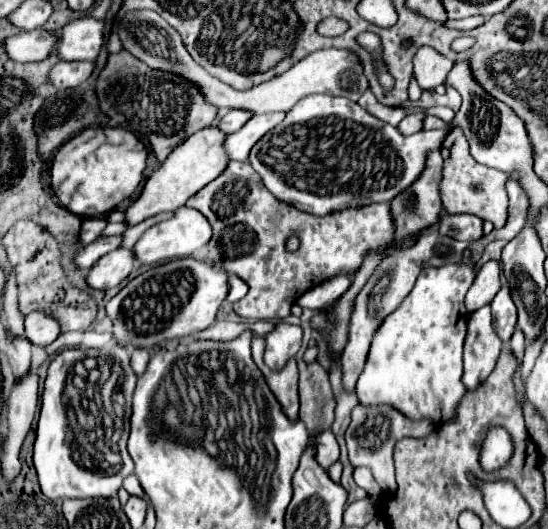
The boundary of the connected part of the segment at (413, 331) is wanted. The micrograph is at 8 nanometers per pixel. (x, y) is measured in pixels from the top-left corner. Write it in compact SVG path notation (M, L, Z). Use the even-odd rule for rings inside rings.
M467 260L463 264L447 264L439 268L423 268L415 288L401 302L401 306L381 324L375 340L371 344L365 368L357 380L355 392L361 404L389 404L405 412L411 420L431 420L433 424L451 422L457 414L457 406L465 396L467 388L461 382L463 374L463 340L467 332L469 312L463 304L469 286L475 280L475 266Z

